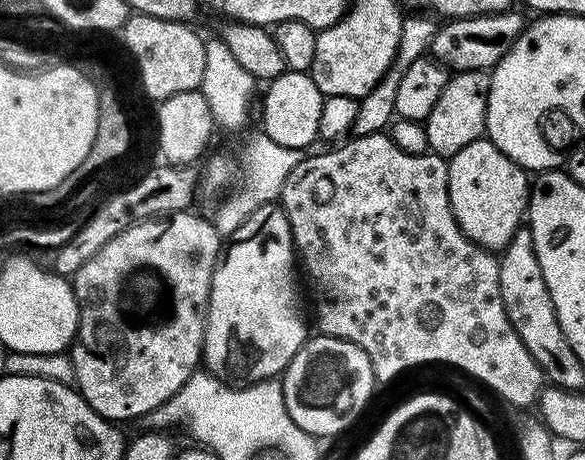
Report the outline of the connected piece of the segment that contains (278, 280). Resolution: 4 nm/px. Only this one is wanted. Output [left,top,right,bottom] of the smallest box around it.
[202,203,309,383]

